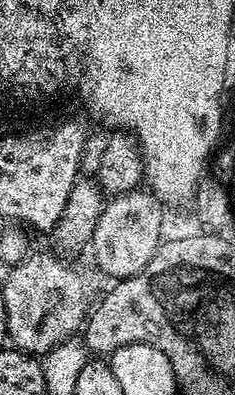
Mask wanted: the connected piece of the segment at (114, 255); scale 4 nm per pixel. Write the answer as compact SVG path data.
M144 188L115 195L105 201L102 216L98 216L98 224L94 224L90 243L91 261L105 279L129 278L150 264L164 234L166 214L163 208L161 199Z

